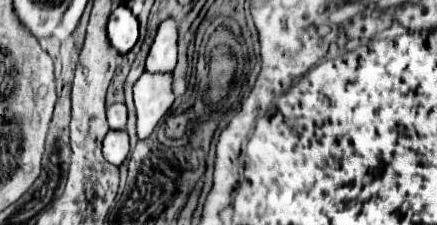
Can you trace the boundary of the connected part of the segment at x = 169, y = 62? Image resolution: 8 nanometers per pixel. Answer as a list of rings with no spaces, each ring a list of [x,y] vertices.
[[[164,20],[146,58],[146,72],[164,74],[176,66],[176,22]]]

